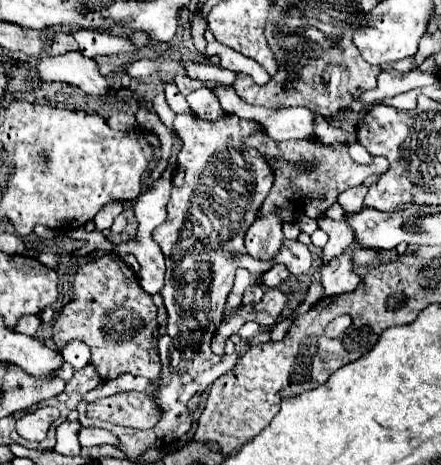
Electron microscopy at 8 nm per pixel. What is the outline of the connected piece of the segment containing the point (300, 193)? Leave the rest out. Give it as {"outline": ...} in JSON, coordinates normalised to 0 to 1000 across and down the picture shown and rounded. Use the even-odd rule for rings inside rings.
{"outline":[[[580,290],[580,295],[562,295],[553,299],[562,303],[562,312],[580,312],[580,320],[608,342],[612,359],[621,370],[621,402],[608,415],[608,428],[594,441],[594,462],[635,462],[644,475],[676,475],[680,462],[698,462],[703,454],[712,454],[712,462],[703,467],[721,467],[730,462],[748,441],[757,441],[766,432],[766,419],[780,406],[807,402],[816,398],[830,381],[848,376],[848,372],[871,372],[880,363],[880,346],[871,346],[866,338],[848,338],[844,355],[807,355],[798,346],[798,338],[789,333],[789,316],[785,312],[730,312],[721,299],[694,299],[694,303],[649,303],[649,308],[626,308],[617,299],[603,299],[603,290]],[[712,351],[714,361],[703,366],[696,353]],[[717,428],[735,428],[739,441],[730,445],[712,445],[698,441],[694,432],[717,432]]]}

